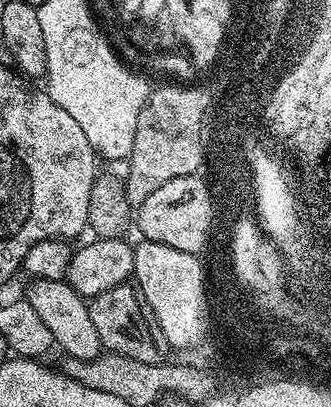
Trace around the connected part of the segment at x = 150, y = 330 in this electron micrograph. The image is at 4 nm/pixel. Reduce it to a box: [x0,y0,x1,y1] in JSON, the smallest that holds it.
[89,284,169,365]

